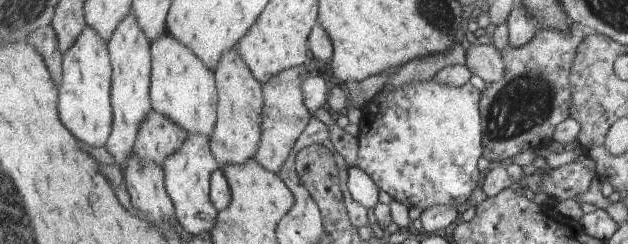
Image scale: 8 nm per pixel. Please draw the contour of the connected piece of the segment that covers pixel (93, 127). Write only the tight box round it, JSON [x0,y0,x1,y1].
[58,24,113,146]

